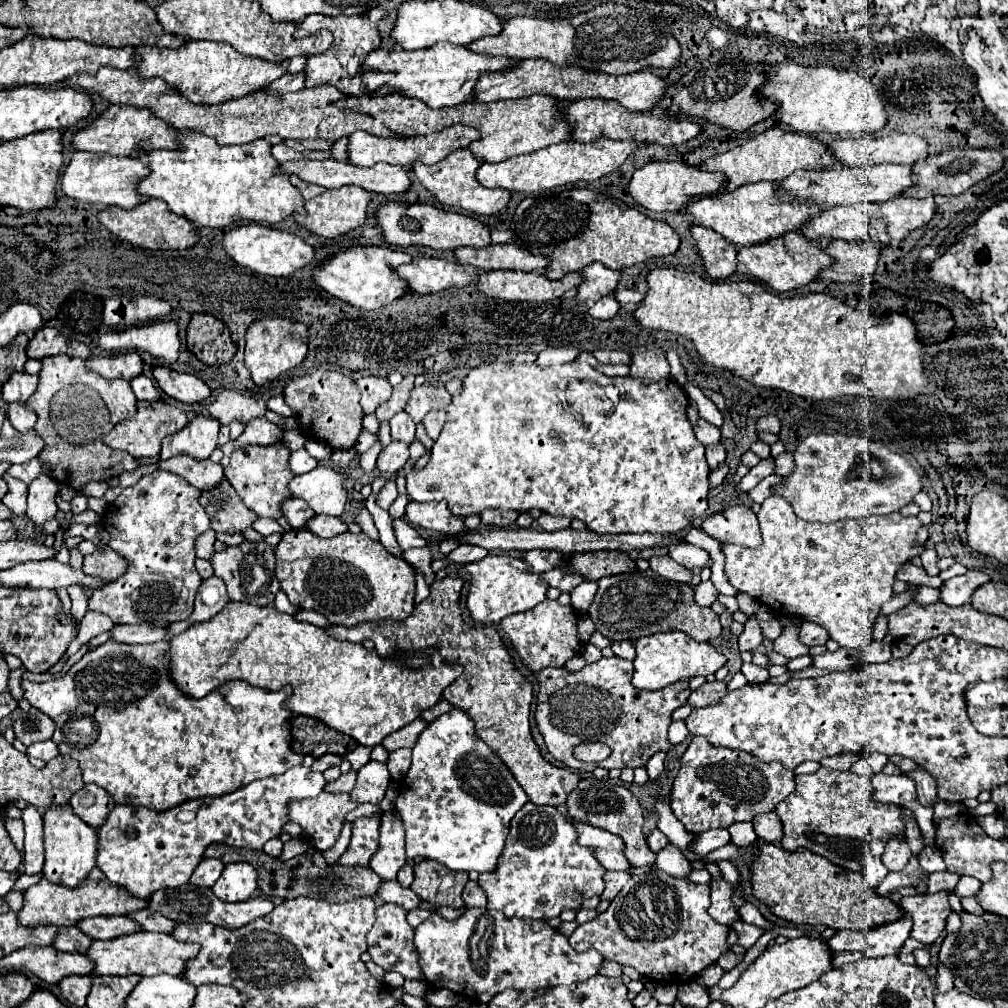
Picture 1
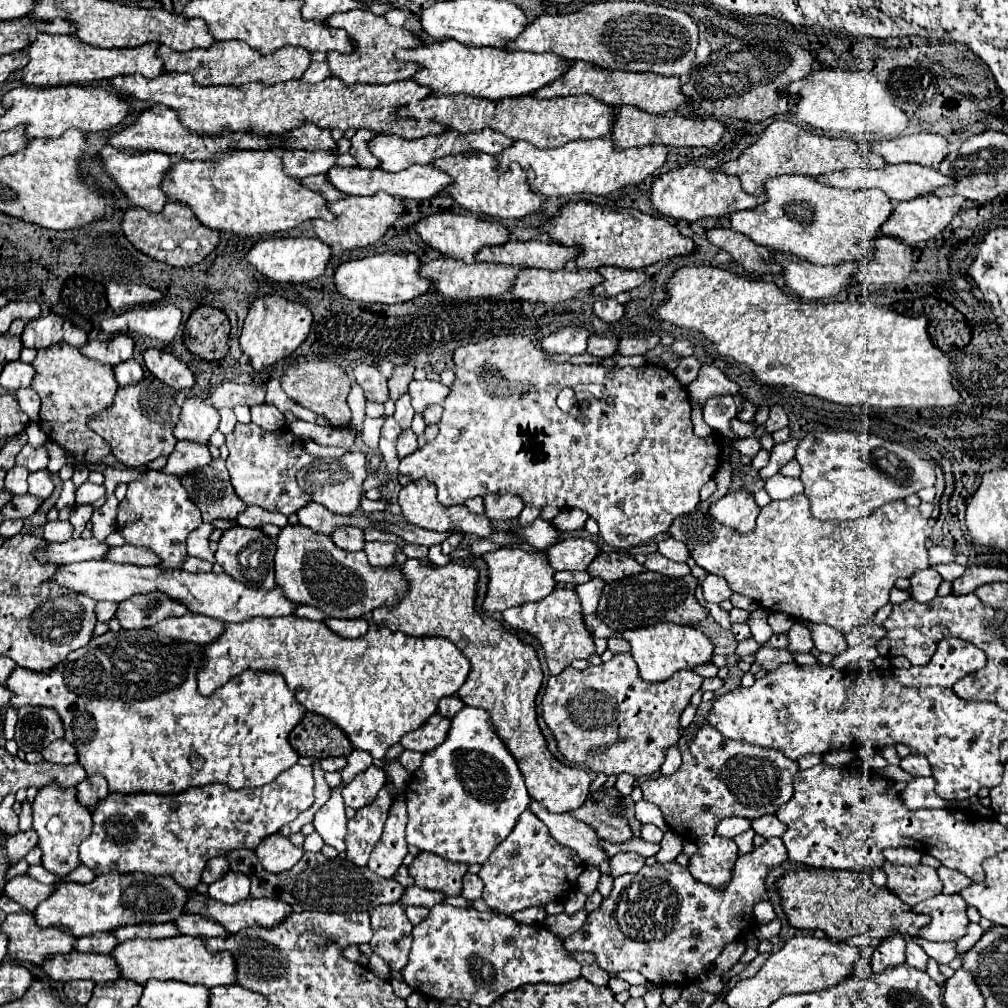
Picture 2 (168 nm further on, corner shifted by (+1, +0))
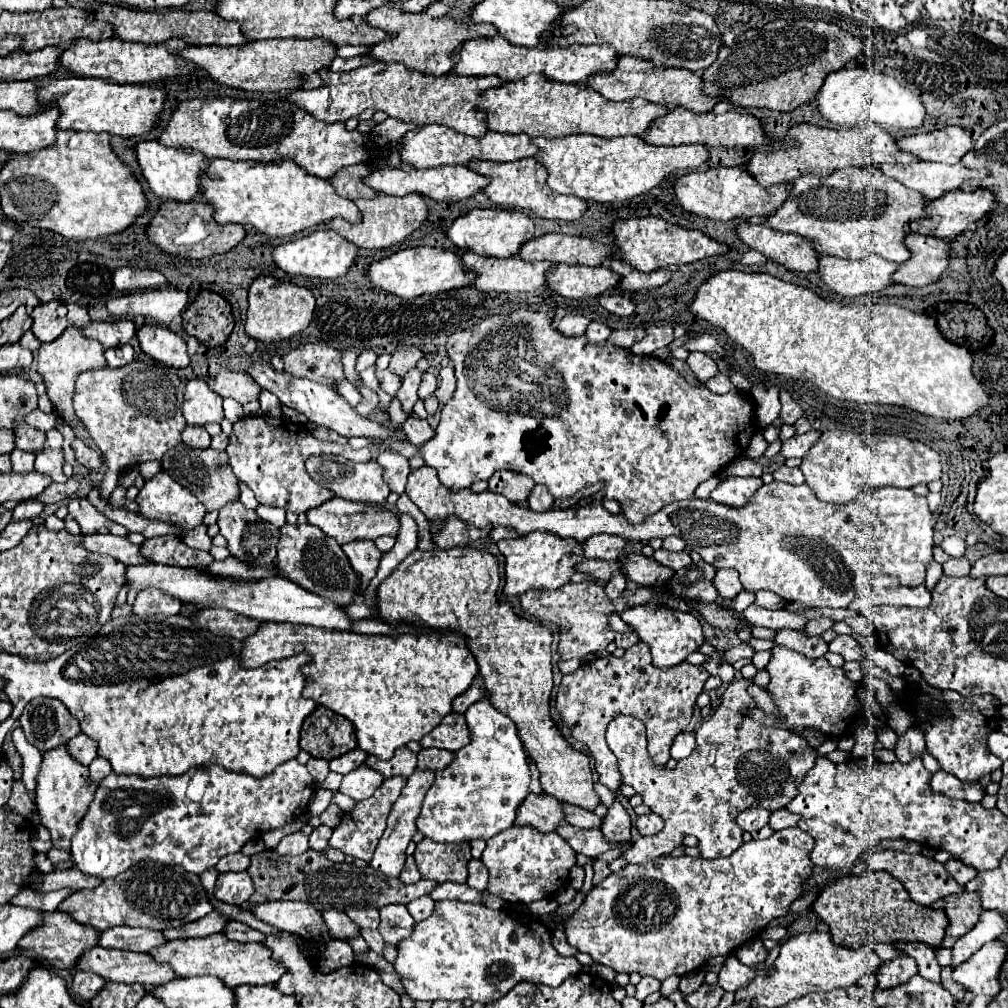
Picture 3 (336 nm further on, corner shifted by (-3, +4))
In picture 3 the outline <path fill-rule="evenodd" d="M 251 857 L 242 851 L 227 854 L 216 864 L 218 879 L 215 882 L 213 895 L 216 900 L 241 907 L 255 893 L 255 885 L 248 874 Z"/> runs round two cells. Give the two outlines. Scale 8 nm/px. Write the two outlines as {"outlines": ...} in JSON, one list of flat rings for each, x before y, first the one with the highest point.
{"outlines":[[[242,851,232,854,227,854,216,864,218,873,223,872,244,872,248,870,251,863,251,857,243,854]],[[248,871,219,873,213,895,216,900,241,907,255,893,255,885]]]}

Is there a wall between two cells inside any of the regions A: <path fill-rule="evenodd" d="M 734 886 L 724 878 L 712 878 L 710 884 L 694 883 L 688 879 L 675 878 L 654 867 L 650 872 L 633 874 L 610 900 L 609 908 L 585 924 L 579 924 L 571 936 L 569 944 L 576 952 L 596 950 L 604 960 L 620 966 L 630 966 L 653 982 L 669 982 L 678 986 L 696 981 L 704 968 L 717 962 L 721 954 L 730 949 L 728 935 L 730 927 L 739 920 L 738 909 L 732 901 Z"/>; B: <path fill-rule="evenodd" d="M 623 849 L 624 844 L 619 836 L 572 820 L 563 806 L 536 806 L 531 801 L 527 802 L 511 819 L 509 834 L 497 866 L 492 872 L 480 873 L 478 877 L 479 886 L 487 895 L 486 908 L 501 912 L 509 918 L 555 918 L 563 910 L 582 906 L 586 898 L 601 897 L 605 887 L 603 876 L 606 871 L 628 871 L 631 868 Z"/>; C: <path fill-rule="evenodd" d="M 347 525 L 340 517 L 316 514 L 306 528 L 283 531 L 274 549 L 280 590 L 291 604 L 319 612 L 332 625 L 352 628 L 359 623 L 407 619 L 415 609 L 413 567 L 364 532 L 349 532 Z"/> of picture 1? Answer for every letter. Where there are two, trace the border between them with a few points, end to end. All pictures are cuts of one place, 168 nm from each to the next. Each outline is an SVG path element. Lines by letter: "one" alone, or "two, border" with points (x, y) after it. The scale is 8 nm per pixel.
A: two, border (708, 884), (708, 913), (716, 921), (729, 927)
B: two, border (557, 809), (573, 825), (576, 830), (577, 841), (592, 850), (595, 858), (605, 871)
C: two, border (305, 528), (318, 537), (324, 538), (333, 537), (347, 531)

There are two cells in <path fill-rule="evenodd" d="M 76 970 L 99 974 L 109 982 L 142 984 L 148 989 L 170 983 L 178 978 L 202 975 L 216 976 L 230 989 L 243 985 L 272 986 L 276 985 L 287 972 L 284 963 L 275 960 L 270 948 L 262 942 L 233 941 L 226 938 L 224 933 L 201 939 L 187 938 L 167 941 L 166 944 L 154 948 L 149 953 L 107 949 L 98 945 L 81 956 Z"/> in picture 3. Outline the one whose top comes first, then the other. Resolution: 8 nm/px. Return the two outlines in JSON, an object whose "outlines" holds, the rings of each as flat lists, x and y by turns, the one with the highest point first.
{"outlines":[[[224,933,206,936,201,939,187,938,167,941,166,944,154,948,149,953,157,962,170,964,172,971,179,978,212,975,222,980,230,989,243,985,276,985,283,974,287,972,284,963,275,960,270,948,262,942,233,941,226,938]],[[99,945,92,948,90,951,85,952,85,955,81,956,81,961,77,963,76,970,99,974,104,980,109,982,142,984,142,986,147,987,148,989,170,983,172,980,177,980,179,978,179,976,176,976,175,972,172,971,170,964,167,964,166,962,157,962,150,953,107,949,101,948]]]}

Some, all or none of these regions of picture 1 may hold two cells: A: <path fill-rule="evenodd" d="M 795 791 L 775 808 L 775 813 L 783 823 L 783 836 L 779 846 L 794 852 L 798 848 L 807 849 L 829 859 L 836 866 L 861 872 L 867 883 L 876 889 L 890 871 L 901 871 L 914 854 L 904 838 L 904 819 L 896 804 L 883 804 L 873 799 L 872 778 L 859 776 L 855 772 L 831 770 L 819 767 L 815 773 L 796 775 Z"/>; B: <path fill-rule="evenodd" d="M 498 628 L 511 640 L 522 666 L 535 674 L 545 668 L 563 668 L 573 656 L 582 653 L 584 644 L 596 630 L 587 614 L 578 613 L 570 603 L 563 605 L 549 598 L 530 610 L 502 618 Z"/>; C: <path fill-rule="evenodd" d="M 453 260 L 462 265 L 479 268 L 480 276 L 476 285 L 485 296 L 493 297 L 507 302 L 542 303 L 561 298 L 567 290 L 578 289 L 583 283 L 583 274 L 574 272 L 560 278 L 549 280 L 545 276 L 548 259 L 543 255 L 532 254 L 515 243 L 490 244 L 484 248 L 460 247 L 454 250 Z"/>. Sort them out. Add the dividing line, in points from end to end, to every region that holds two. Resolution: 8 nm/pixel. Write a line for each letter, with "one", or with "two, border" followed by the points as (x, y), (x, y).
A: two, border (902, 836), (893, 837), (884, 847), (881, 860), (890, 870)
B: two, border (581, 614), (577, 621), (577, 634), (584, 643)
C: two, border (481, 272), (490, 269), (521, 269), (523, 271), (543, 273)

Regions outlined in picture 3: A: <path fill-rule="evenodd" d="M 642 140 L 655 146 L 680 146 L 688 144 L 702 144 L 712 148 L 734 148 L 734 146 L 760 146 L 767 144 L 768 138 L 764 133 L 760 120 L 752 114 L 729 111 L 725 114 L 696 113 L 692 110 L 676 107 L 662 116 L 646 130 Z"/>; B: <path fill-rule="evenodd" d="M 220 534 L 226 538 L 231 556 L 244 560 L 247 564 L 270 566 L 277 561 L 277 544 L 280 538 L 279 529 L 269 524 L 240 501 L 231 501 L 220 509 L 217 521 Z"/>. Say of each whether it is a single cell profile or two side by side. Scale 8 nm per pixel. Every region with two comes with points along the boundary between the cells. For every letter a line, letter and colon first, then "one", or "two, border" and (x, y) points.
A: one
B: one

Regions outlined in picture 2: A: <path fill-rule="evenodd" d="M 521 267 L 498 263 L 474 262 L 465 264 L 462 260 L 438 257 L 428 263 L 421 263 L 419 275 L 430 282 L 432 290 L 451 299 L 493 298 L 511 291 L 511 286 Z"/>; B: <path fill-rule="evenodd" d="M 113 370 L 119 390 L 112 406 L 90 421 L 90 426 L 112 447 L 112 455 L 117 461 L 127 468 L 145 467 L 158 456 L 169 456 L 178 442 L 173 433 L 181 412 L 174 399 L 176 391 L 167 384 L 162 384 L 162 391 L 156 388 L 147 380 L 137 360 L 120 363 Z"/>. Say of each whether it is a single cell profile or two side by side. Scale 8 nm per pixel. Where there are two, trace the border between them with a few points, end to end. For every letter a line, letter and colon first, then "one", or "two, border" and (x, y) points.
A: one
B: two, border (146, 379), (132, 384), (119, 387)

